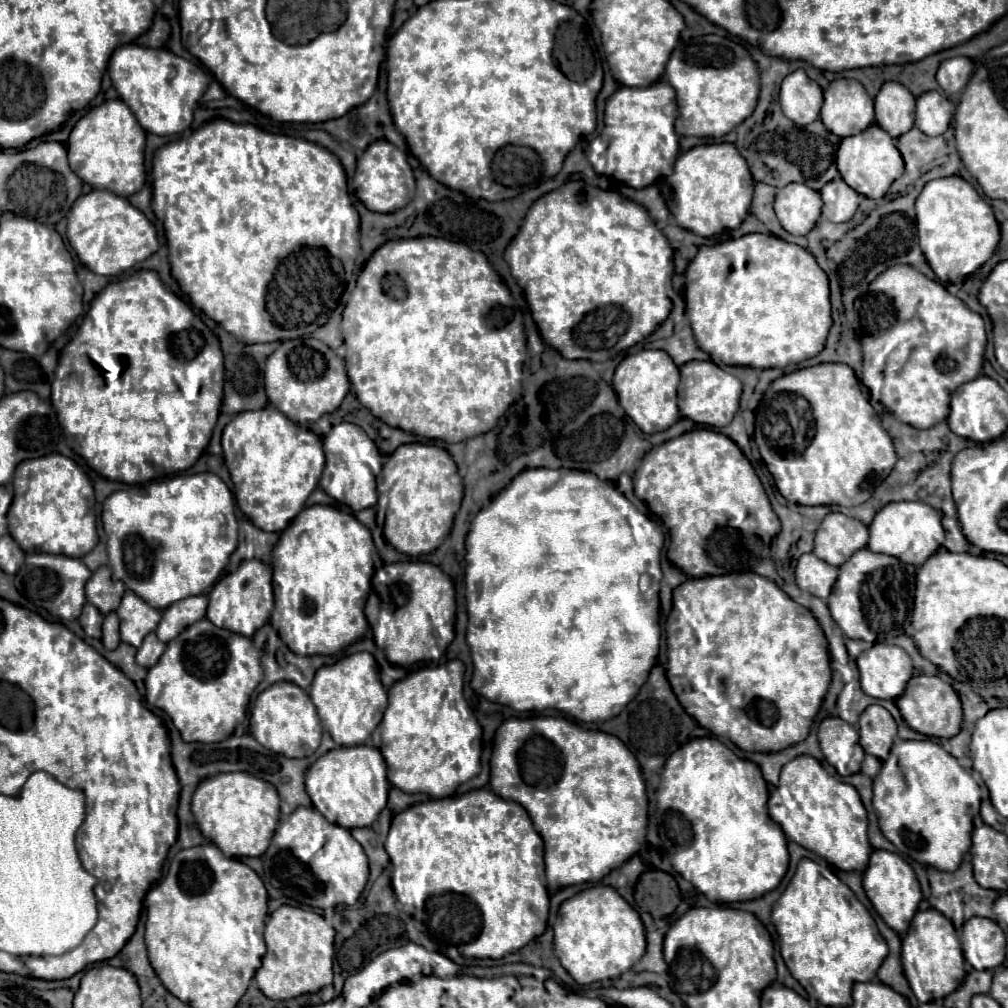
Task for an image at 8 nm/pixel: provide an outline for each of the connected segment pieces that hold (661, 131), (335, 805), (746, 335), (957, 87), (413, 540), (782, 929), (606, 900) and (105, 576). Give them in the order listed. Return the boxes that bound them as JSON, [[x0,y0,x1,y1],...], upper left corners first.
[[586,81,679,189],[305,745,387,829],[685,233,831,369],[935,57,973,97],[376,445,463,557],[773,859,887,1007],[553,885,645,985],[85,565,125,615]]

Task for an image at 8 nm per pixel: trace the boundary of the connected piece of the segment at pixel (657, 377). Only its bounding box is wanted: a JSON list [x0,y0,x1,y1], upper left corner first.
[613,351,681,433]

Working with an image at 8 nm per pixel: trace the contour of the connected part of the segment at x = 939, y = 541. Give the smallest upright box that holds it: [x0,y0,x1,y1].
[869,501,945,565]

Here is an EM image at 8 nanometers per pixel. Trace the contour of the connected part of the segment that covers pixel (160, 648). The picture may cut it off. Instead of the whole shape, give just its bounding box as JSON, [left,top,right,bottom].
[137,633,165,669]

